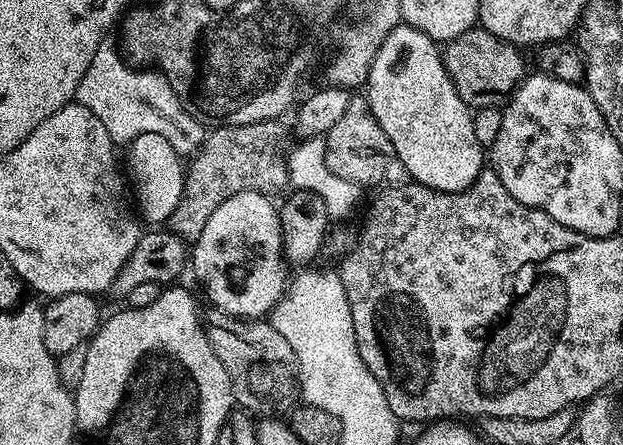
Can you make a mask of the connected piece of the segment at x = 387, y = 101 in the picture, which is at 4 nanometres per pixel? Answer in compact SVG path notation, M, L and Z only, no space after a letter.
M397 25L381 44L365 83L365 97L377 124L389 136L397 162L407 169L406 177L422 186L456 194L473 184L485 169L485 148L473 136L473 114L454 87L443 63L440 43L412 26Z

